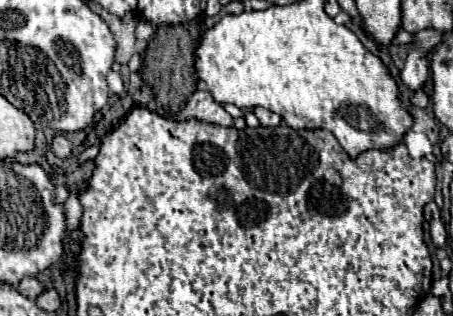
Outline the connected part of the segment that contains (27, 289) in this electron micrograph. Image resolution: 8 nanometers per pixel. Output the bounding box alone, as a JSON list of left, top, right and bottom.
[16,277,44,299]

